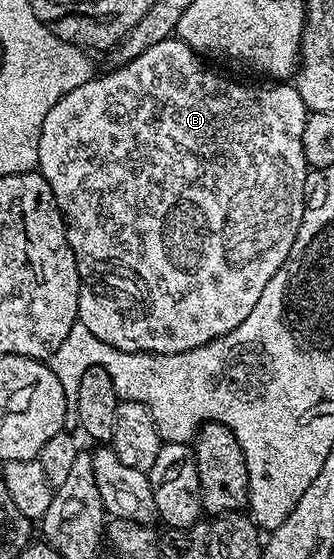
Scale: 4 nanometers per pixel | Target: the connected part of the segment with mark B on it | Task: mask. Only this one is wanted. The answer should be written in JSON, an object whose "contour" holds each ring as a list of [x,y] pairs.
{"contour":[[[172,37],[145,49],[131,63],[124,64],[112,75],[101,79],[93,77],[77,89],[65,93],[41,125],[39,138],[39,162],[37,170],[49,181],[59,212],[67,226],[69,245],[77,261],[79,274],[79,318],[78,322],[93,333],[105,345],[118,351],[142,351],[148,355],[172,355],[197,349],[217,337],[229,334],[257,305],[257,297],[265,293],[265,285],[281,269],[297,229],[303,220],[305,200],[308,198],[307,158],[301,145],[301,133],[305,133],[308,117],[301,93],[287,81],[263,81],[267,83],[238,83],[218,75],[211,67],[203,64],[204,56],[194,51],[185,40]]]}

